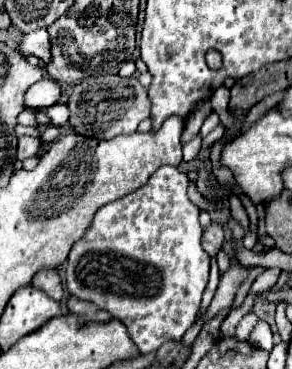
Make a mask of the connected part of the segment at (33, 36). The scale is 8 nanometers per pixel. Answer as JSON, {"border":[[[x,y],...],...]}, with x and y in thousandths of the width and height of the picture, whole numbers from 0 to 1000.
{"border":[[[154,76],[113,81],[113,87],[86,87],[72,114],[65,114],[65,141],[79,152],[113,146],[127,157],[140,157],[147,168],[168,168],[168,98]]]}

